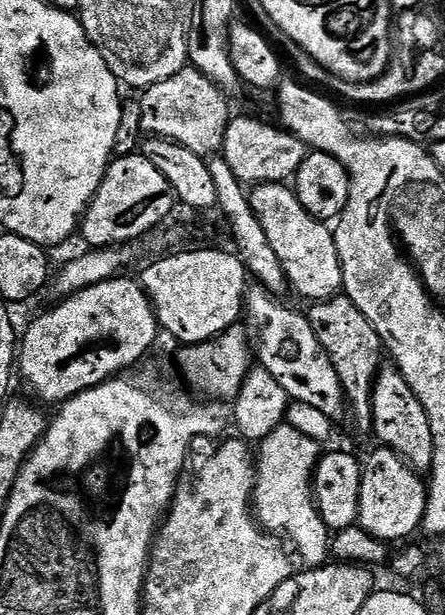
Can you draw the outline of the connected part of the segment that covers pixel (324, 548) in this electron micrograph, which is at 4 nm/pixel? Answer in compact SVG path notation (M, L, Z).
M286 424L276 427L257 446L253 513L264 530L276 536L287 534L286 541L293 550L295 545L294 553L299 553L311 568L328 561L333 539L315 506L313 479L320 457L320 443Z

